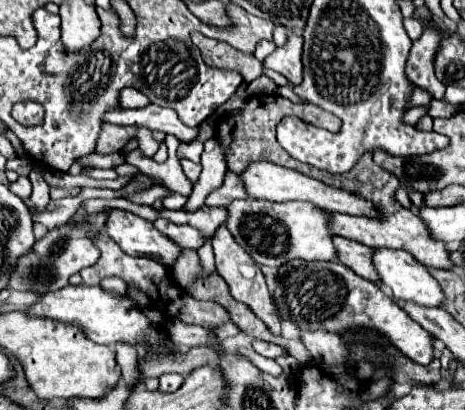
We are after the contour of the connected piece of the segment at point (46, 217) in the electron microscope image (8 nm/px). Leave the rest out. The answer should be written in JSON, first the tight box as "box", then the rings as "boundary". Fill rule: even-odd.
{"box":[34,194,86,230],"boundary":[[[80,194],[76,198],[62,198],[62,200],[50,200],[50,204],[46,206],[46,210],[42,214],[34,214],[34,222],[40,222],[44,224],[48,230],[54,230],[58,226],[64,226],[66,220],[80,210],[80,204],[84,202],[86,198],[82,198]]]}

